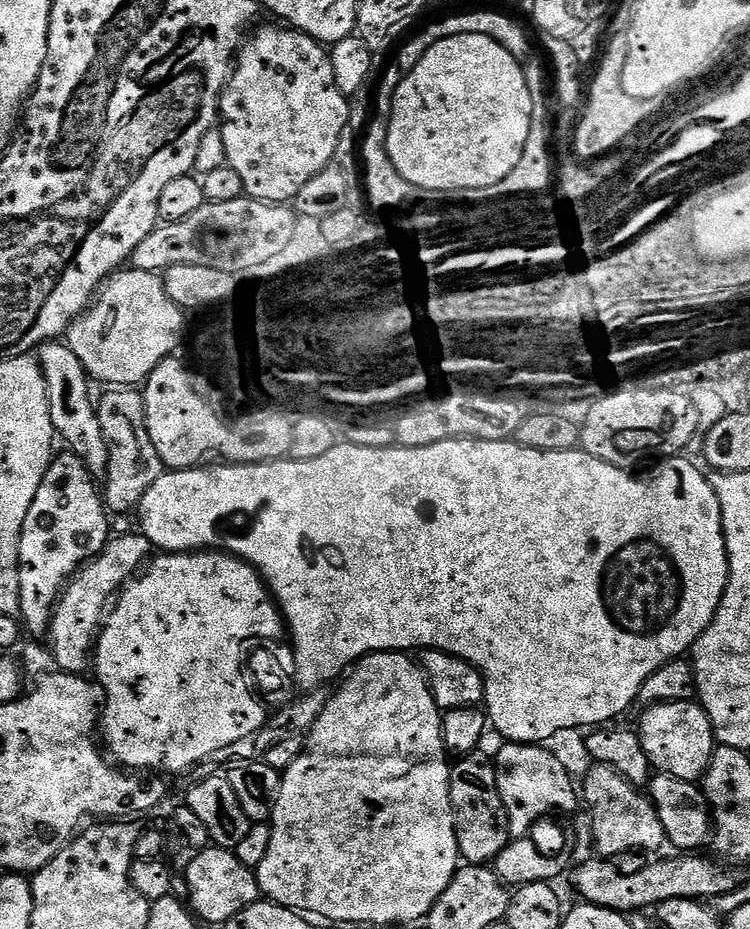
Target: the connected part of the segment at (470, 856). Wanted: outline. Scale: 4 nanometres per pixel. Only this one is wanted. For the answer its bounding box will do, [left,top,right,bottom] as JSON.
[450,754,510,866]

